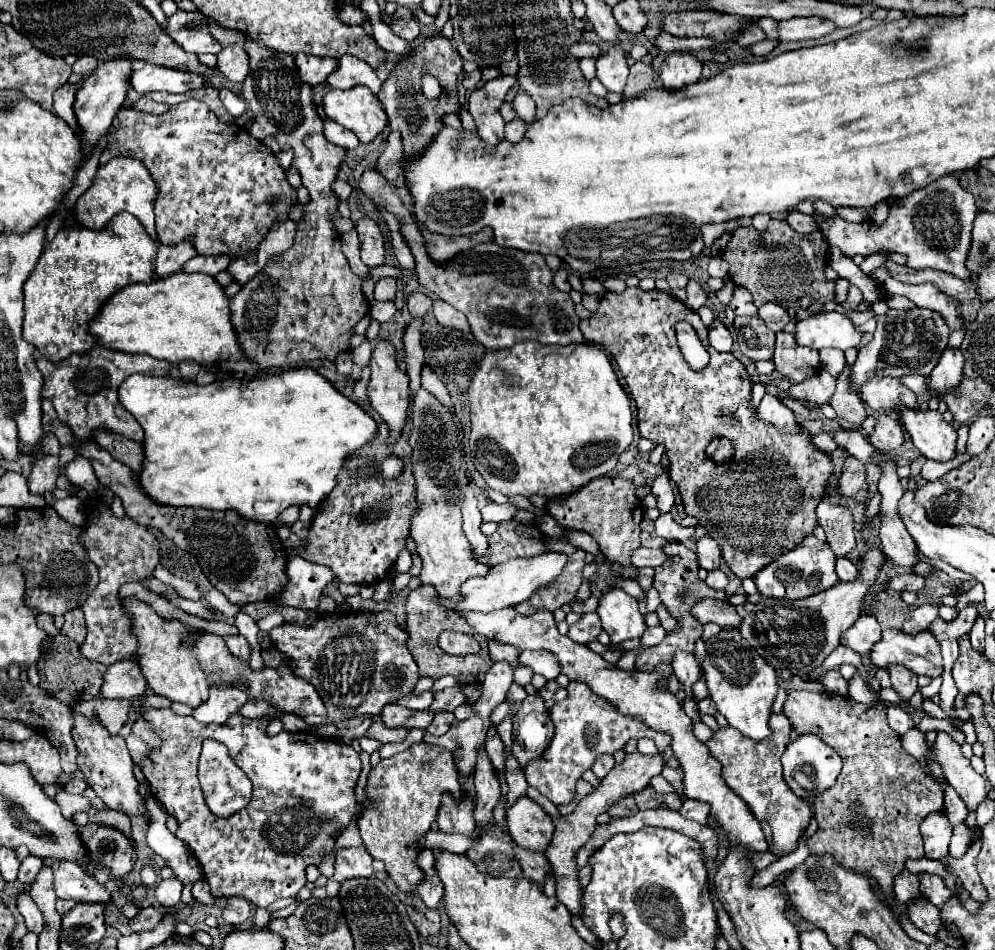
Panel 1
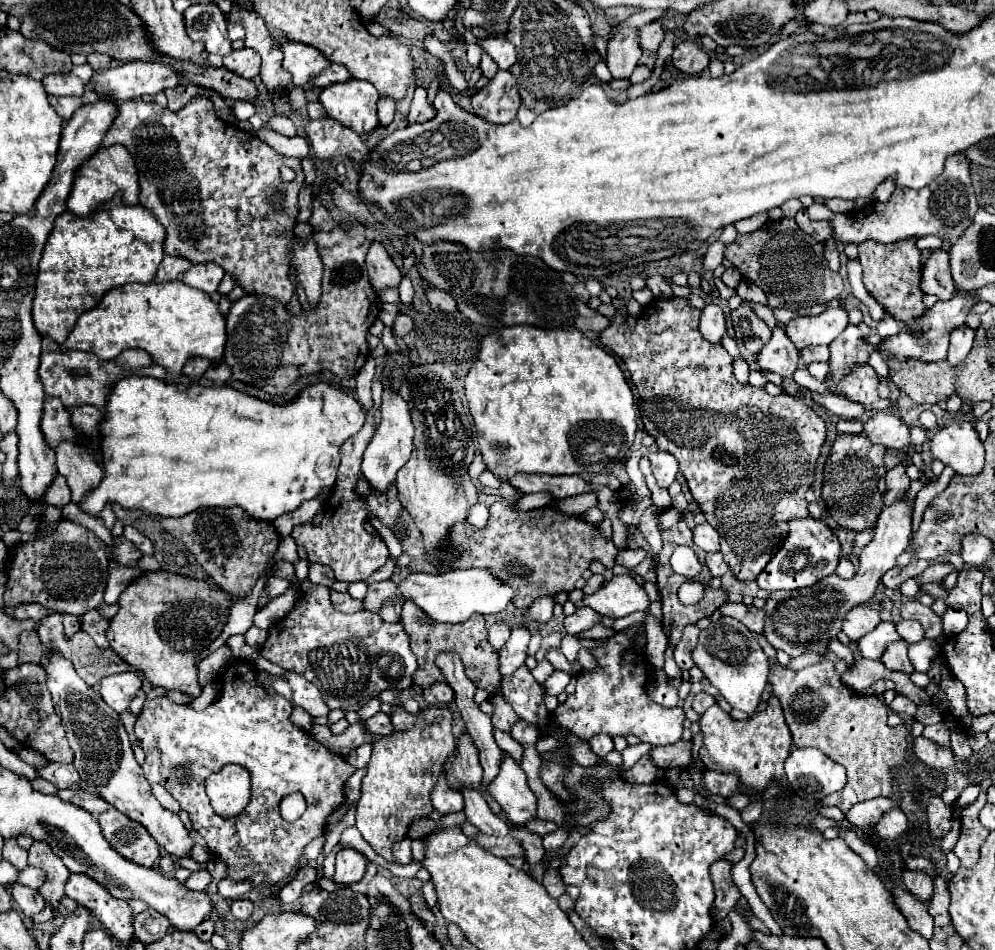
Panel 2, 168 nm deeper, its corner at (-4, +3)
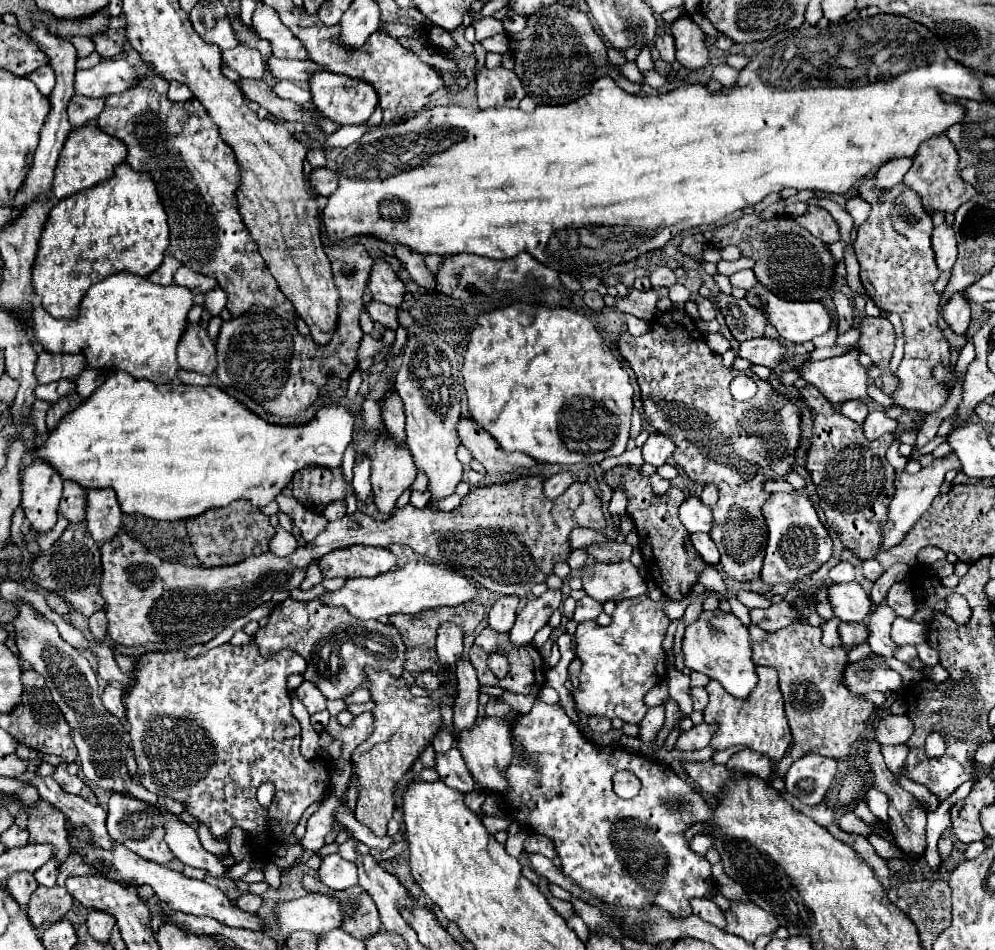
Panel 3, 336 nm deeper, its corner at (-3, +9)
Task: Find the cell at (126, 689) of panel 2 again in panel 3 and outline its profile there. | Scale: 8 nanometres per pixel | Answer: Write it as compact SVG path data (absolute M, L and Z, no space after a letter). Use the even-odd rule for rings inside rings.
M109 684L103 692L103 698L101 698L107 712L111 712L119 720L125 718L125 706L121 702L121 696L123 696L123 688L119 684Z

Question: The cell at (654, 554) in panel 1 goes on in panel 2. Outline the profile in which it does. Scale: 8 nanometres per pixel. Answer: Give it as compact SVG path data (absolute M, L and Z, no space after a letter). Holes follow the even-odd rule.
M628 548L628 550L618 552L616 564L622 564L622 566L628 566L628 568L634 568L634 566L638 566L646 556L648 556L648 552L642 550L642 548Z

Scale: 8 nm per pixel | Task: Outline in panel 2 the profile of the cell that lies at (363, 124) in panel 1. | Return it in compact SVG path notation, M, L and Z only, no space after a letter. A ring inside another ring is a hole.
M364 80L332 84L320 94L328 116L358 134L370 134L380 124L376 114L378 98L380 94L376 94L376 88Z

